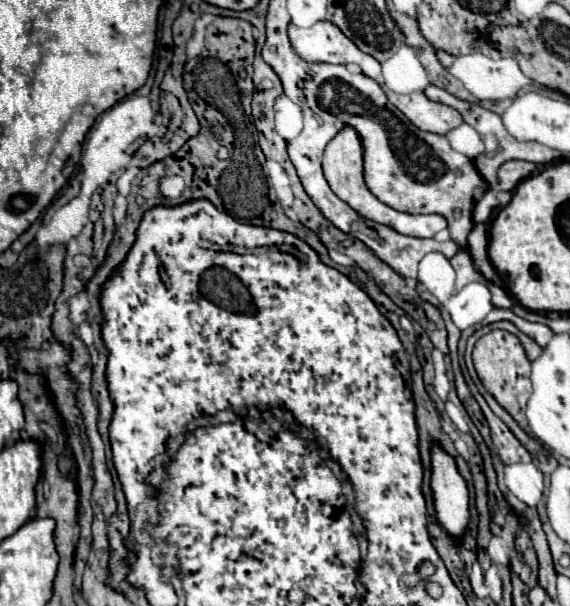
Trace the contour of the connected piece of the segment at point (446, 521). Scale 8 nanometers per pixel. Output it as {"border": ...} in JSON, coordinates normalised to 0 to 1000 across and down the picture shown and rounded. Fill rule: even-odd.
{"border":[[[774,738],[756,744],[760,787],[756,807],[763,820],[767,856],[791,886],[809,886],[823,863],[823,810],[802,777],[798,757]]]}

